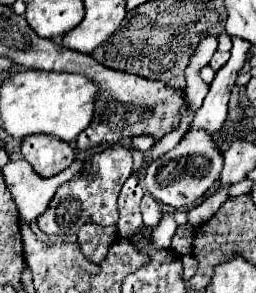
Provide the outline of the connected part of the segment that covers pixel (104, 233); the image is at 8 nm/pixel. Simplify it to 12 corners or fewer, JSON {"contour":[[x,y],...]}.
{"contour":[[115,227],[79,229],[83,253],[99,263],[117,239]]}

